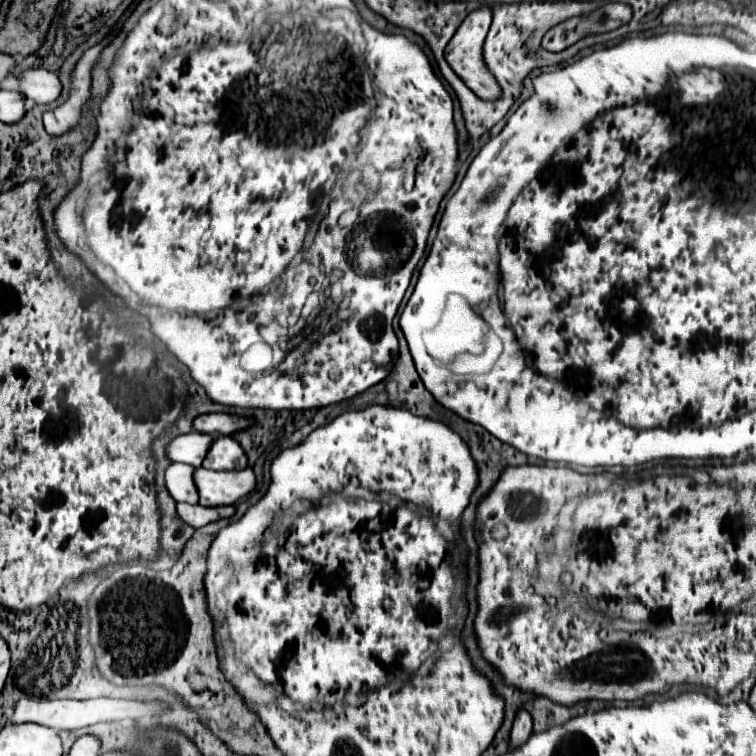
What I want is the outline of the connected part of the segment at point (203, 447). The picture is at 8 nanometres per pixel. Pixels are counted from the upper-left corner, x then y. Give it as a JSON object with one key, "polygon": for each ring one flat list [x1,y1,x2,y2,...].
{"polygon":[[189,432,183,436,177,436,169,446,167,446,167,456,173,462,183,462,191,464,195,468,201,466,211,442,217,436,211,434,201,434,201,432]]}

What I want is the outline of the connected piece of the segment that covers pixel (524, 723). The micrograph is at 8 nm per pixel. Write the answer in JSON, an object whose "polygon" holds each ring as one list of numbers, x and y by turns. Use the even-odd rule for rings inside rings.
{"polygon":[[521,710,513,722,513,728,511,728,511,740,509,740,509,750,517,748,519,744,523,744,525,738,531,736,531,716,529,712]]}

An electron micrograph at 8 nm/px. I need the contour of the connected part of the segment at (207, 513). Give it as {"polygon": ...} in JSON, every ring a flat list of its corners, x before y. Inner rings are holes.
{"polygon":[[177,504,177,512,181,516,181,520,185,520,189,526,193,528,203,528,211,522,217,522,221,518,229,518,235,514,233,506,219,506,219,508,207,508,201,504]]}

